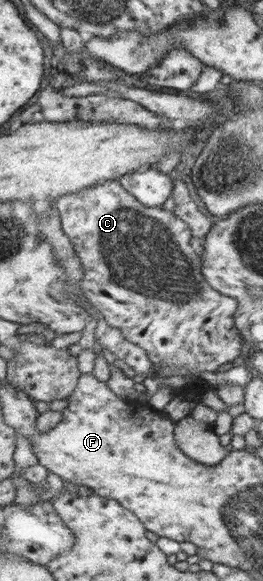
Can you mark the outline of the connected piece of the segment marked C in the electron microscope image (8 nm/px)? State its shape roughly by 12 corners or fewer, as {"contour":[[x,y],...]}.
{"contour":[[118,181],[61,196],[85,298],[189,380],[245,356],[191,226]]}

